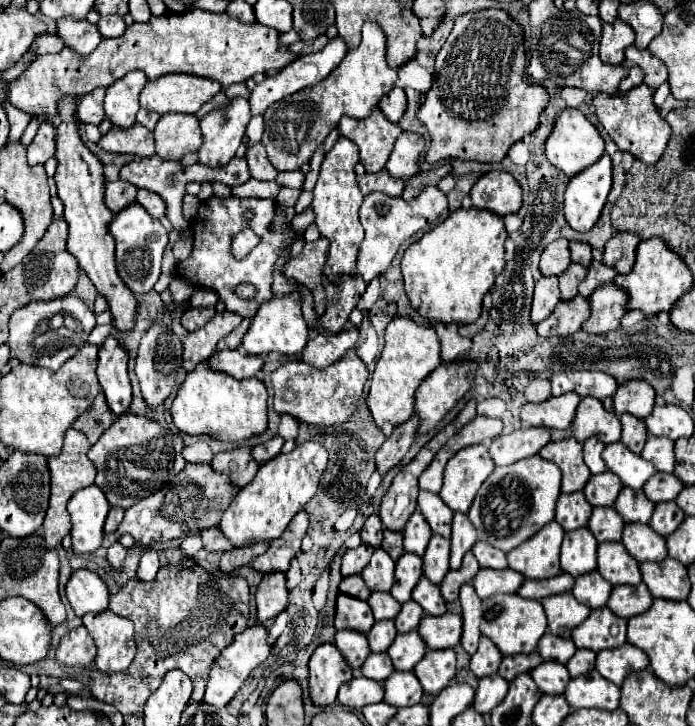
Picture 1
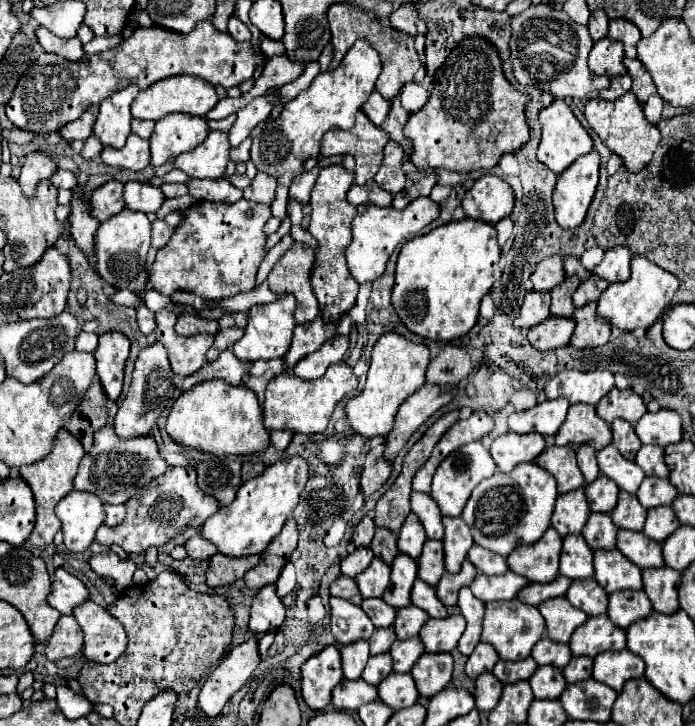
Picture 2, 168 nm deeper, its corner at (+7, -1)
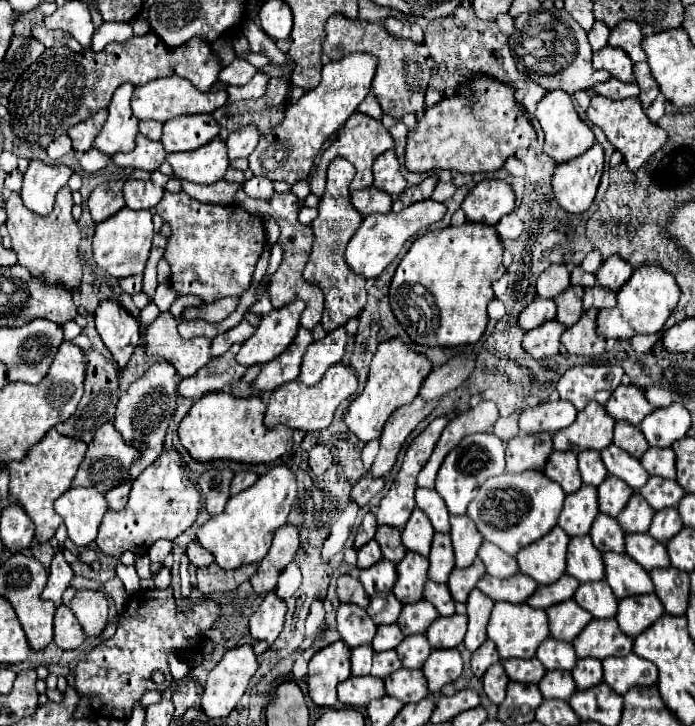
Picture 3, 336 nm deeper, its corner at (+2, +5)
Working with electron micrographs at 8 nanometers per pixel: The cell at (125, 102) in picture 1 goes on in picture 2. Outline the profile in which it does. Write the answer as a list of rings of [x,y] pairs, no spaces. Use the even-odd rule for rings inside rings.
[[[124,87],[112,93],[108,99],[100,101],[100,113],[94,125],[94,135],[102,141],[102,145],[120,149],[126,143],[132,121],[130,105],[138,91],[138,87]]]

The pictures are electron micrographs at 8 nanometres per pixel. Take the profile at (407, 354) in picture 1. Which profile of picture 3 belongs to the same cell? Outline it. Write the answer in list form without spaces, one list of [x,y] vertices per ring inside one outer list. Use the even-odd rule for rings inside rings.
[[[389,339],[383,341],[377,347],[377,353],[373,355],[371,361],[371,369],[369,369],[369,379],[365,383],[365,389],[359,397],[353,399],[353,403],[349,405],[343,421],[349,427],[349,431],[359,437],[363,443],[369,443],[371,439],[379,439],[381,429],[385,425],[385,421],[389,419],[389,415],[403,407],[409,405],[421,389],[421,383],[425,381],[425,377],[431,371],[431,361],[411,349],[407,349],[407,345],[401,339]]]

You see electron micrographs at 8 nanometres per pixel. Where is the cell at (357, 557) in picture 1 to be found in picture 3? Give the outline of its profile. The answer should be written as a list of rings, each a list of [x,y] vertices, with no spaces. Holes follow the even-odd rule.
[[[375,539],[369,541],[367,545],[363,545],[363,547],[357,551],[357,555],[359,555],[359,561],[357,561],[357,567],[359,567],[359,569],[367,569],[367,567],[371,567],[371,565],[375,565],[377,561],[383,559],[383,553],[381,553],[381,549],[379,549],[379,545],[377,545]]]

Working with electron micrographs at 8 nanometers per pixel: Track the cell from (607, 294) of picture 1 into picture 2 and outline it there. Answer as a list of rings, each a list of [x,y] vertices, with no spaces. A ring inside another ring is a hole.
[[[586,303],[574,311],[576,329],[570,343],[578,349],[584,347],[598,347],[608,343],[610,339],[610,325],[604,317],[596,315],[596,303]]]

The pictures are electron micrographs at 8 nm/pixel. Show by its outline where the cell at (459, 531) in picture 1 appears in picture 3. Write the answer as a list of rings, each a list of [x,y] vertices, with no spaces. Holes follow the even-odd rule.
[[[467,515],[451,517],[451,539],[453,539],[457,567],[469,567],[477,557],[477,549],[481,547],[483,537]]]

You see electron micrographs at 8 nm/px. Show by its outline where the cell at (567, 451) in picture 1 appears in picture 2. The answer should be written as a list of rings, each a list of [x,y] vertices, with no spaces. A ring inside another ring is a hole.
[[[548,447],[538,455],[536,463],[556,477],[560,495],[584,485],[584,475],[580,475],[580,469],[576,465],[574,447]]]

